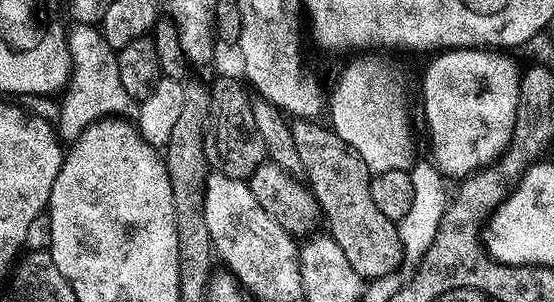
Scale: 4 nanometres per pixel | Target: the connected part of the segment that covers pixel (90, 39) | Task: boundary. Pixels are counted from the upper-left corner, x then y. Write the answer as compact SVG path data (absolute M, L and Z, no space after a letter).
M88 24L84 30L84 50L77 46L74 37L67 37L70 47L70 81L68 91L74 98L82 98L70 110L70 118L74 122L92 123L107 116L126 116L135 109L136 102L124 92L124 84L120 84L120 68L116 51L108 44L97 25Z

